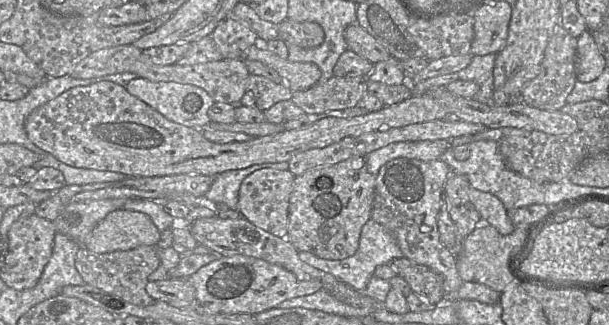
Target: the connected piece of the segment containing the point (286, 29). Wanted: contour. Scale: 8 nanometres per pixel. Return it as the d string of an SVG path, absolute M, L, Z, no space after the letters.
M287 18L278 25L278 32L278 39L302 48L318 47L325 39L324 29L316 22L295 22Z

